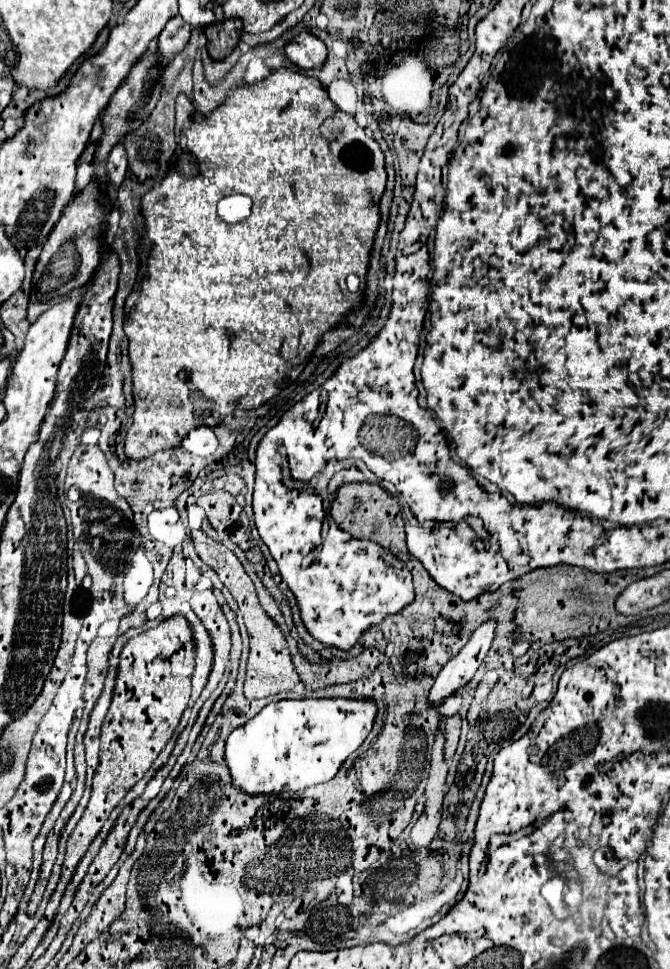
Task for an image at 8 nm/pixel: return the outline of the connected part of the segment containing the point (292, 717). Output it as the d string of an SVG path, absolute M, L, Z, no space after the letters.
M284 699L266 705L256 717L242 727L234 729L228 737L224 761L228 765L232 785L248 795L300 791L318 783L330 781L340 765L364 743L376 717L374 701L350 701L350 699Z

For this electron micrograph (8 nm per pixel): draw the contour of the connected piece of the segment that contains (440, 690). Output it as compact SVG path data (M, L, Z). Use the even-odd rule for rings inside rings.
M494 619L480 625L470 637L470 641L462 647L462 651L442 667L442 671L436 677L436 683L430 689L430 703L434 705L442 703L446 697L454 695L474 677L492 645L494 627L496 627Z

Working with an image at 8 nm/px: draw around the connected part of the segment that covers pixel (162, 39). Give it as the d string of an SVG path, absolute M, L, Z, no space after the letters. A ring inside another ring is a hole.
M170 19L166 27L162 29L158 37L158 49L160 49L160 59L168 63L178 51L184 49L190 37L190 25L184 19Z

